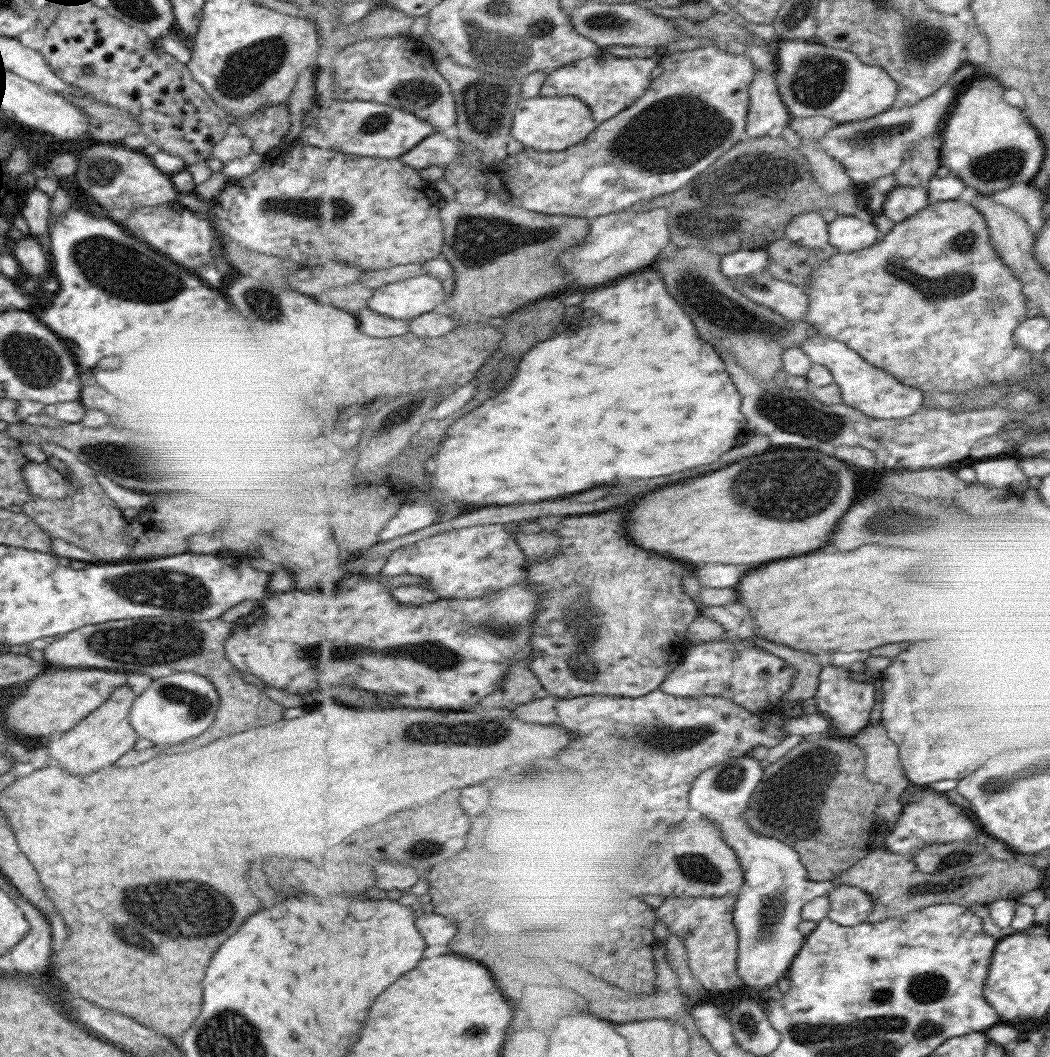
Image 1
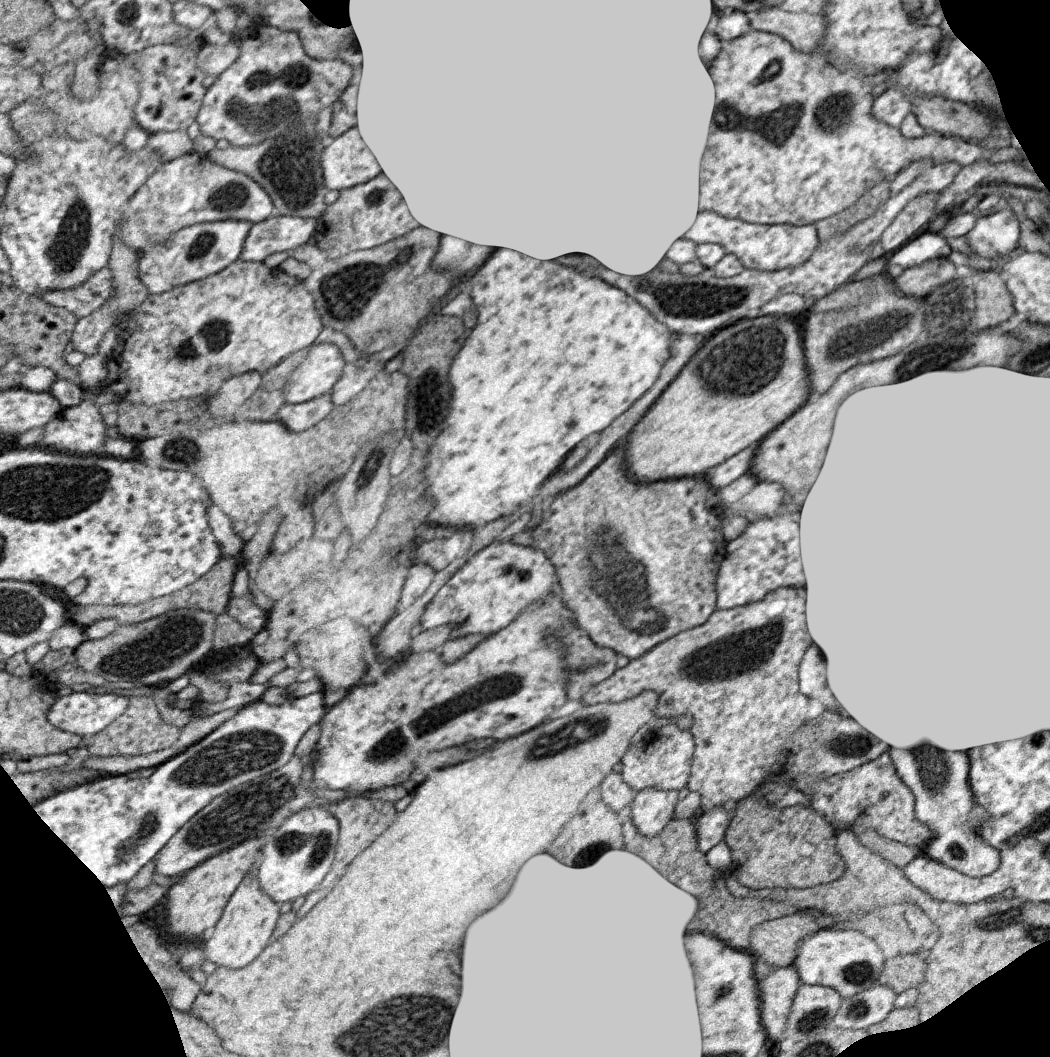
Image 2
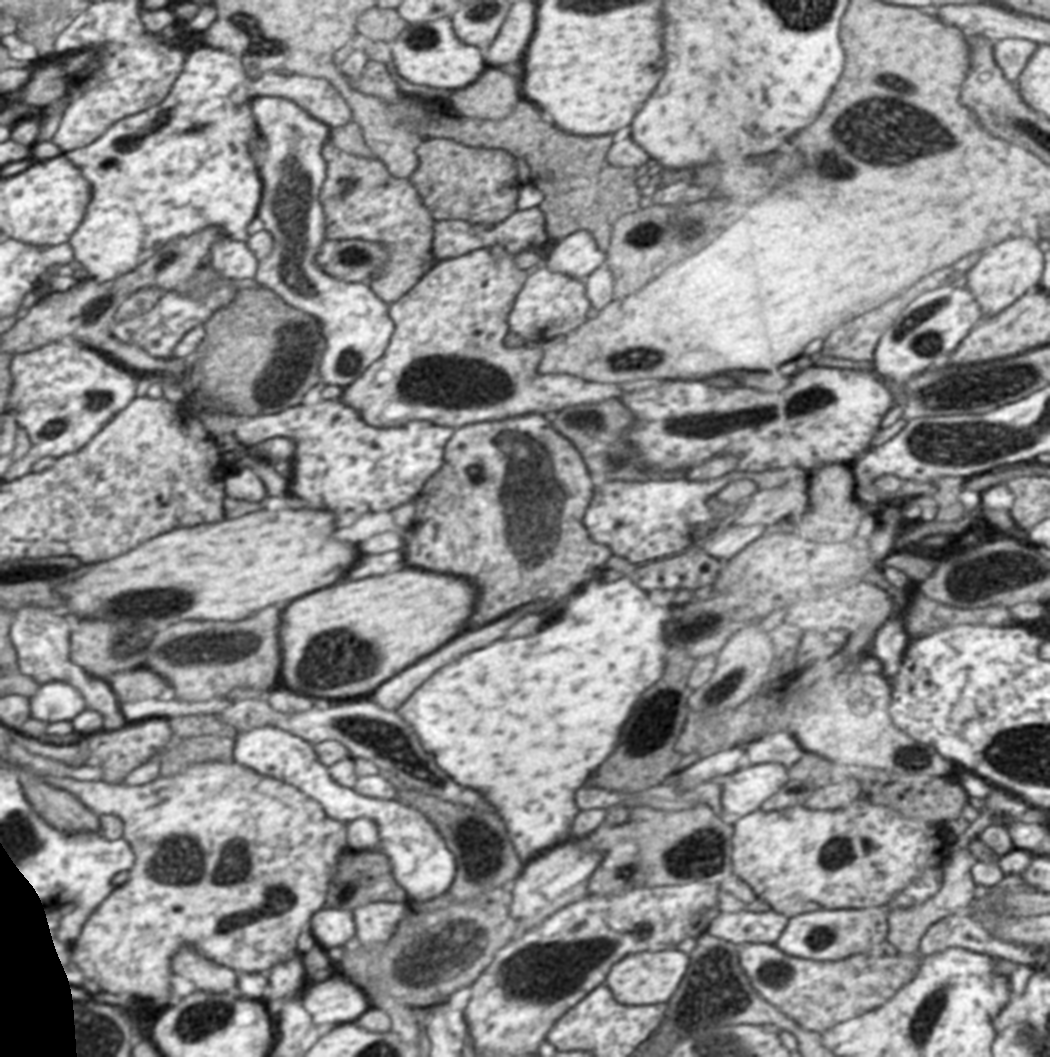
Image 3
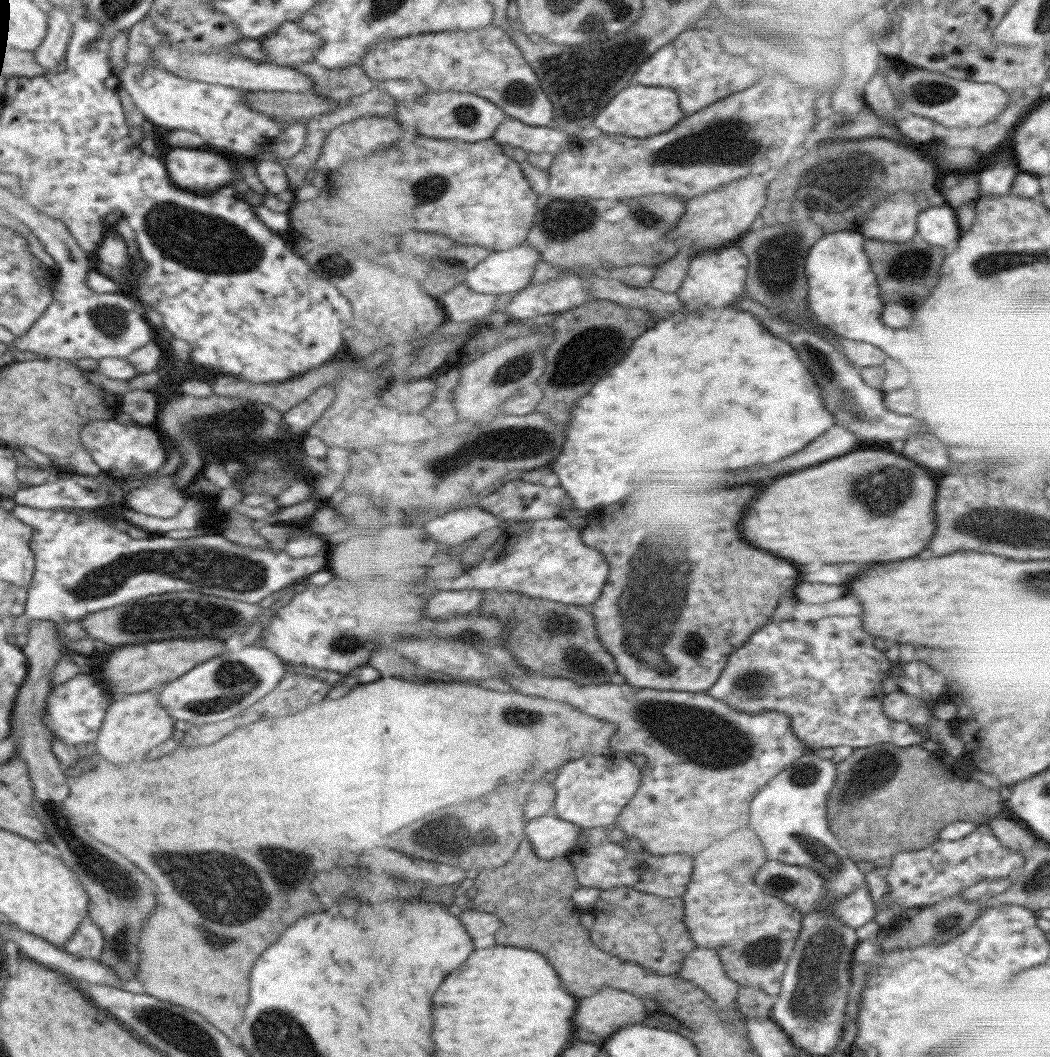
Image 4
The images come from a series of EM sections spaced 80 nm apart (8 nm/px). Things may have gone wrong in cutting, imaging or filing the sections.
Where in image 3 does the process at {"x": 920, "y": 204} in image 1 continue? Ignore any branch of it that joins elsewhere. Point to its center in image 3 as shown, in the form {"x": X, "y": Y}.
{"x": 284, "y": 977}

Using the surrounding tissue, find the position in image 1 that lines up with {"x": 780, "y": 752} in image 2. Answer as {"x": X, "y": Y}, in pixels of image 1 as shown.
{"x": 643, "y": 847}

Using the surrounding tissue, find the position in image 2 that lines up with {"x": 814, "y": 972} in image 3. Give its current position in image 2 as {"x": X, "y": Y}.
{"x": 200, "y": 211}

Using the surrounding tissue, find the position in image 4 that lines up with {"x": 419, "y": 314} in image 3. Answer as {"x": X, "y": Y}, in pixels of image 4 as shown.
{"x": 720, "y": 809}

